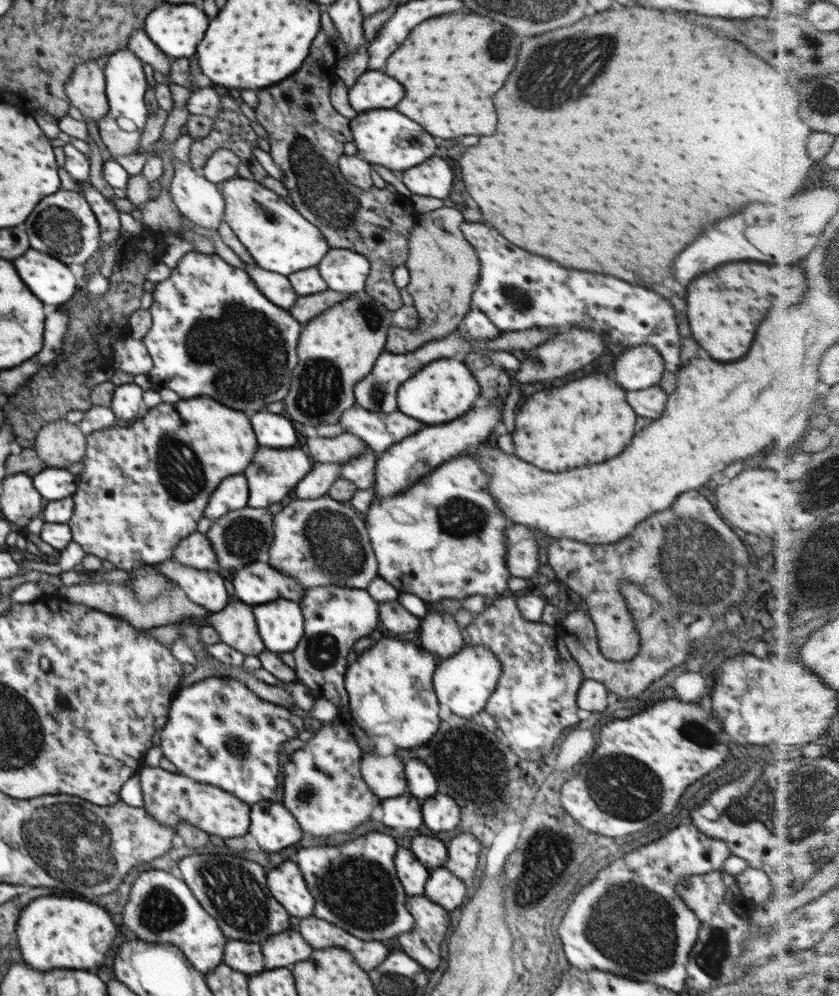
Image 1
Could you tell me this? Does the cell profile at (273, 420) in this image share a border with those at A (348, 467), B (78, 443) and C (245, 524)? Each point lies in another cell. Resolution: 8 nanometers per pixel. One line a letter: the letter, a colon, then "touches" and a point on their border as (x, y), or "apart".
A: apart
B: apart
C: apart

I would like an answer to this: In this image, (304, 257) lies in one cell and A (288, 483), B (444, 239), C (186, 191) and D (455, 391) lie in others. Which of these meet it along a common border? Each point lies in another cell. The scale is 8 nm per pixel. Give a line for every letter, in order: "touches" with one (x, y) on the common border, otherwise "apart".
A: apart
B: apart
C: touches (224, 203)
D: apart

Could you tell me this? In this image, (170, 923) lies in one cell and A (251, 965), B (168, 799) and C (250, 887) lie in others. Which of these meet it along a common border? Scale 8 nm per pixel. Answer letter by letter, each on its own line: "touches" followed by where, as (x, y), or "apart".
A: touches (223, 950)
B: apart
C: touches (205, 909)

